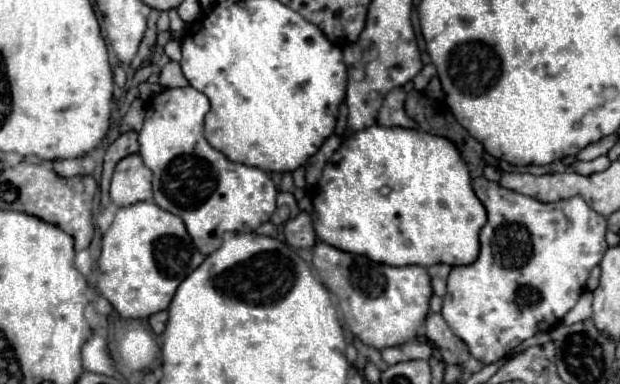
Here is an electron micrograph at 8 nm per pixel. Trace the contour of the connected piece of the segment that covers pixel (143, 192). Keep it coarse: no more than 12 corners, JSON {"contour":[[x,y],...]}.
{"contour":[[127,155],[115,167],[111,201],[151,201],[151,171]]}

